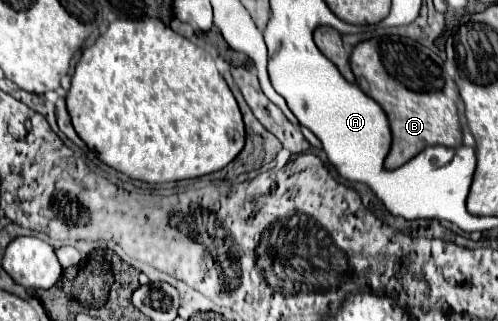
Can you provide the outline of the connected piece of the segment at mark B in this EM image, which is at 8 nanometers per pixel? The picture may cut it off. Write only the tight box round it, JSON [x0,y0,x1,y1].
[350,37,462,169]

